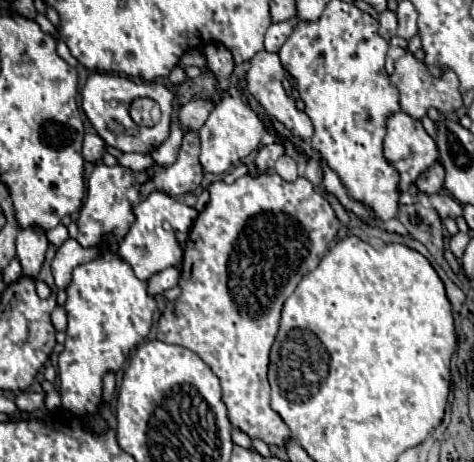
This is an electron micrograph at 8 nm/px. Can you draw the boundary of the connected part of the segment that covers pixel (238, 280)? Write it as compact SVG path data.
M246 174L246 176L240 176L232 184L226 184L222 180L220 182L212 182L208 190L210 190L210 202L206 204L206 208L194 220L194 224L190 228L190 234L188 234L188 240L186 240L186 246L184 246L184 260L182 260L180 282L178 282L178 286L182 288L182 294L178 296L176 302L168 302L166 312L162 314L162 318L158 322L158 340L166 342L166 344L184 346L184 348L196 352L210 366L210 370L220 380L222 402L228 408L228 418L230 418L232 426L242 428L250 438L260 438L266 444L284 446L284 440L290 438L290 430L284 424L284 420L280 420L280 416L276 412L272 412L272 408L270 408L270 384L268 384L268 378L266 378L266 372L268 372L268 354L270 354L274 336L278 332L280 312L282 312L282 306L284 306L286 298L296 290L296 286L302 280L304 272L312 272L316 268L316 264L322 260L322 256L328 252L328 246L336 238L336 232L340 228L340 222L338 222L332 206L322 198L322 194L318 194L314 190L312 182L306 180L304 176L296 178L294 182L286 182L278 174L264 174L264 176L250 176L250 174Z

